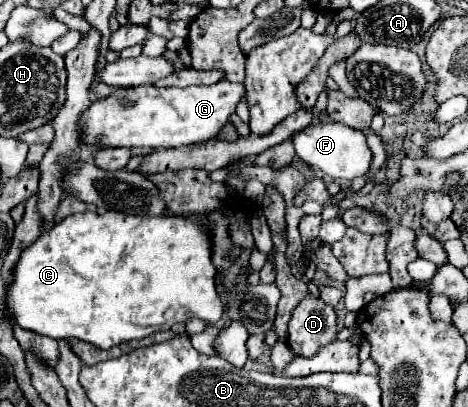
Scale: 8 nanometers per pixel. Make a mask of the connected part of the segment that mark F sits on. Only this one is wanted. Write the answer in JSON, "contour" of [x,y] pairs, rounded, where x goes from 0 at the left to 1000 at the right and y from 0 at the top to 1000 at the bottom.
{"contour":[[[705,297],[705,302],[684,302],[684,307],[662,307],[624,337],[632,386],[641,386],[654,405],[667,415],[684,415],[709,440],[761,440],[774,435],[791,400],[795,400],[795,371],[782,356],[782,332],[765,317],[748,317],[731,302]]]}

